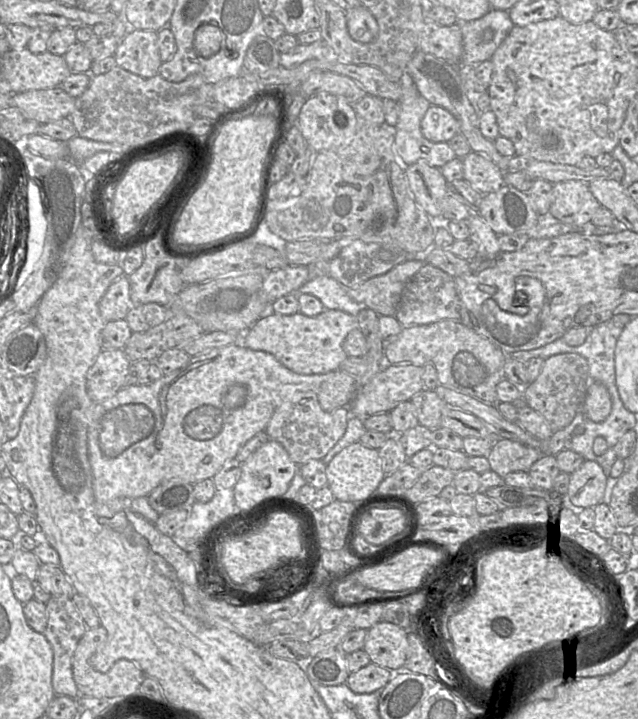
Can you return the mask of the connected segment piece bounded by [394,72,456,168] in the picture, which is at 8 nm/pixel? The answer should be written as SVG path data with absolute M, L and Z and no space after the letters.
M405 72L400 80L402 95L399 99L399 116L394 135L394 151L403 164L411 165L418 160L424 160L428 165L441 168L447 162L456 158L454 151L447 143L431 142L421 132L421 120L430 103L419 93L411 76Z

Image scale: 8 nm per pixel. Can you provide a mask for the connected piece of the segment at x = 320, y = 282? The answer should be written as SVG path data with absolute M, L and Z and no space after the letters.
M326 275L314 276L299 289L299 293L318 298L325 309L340 310L354 317L363 308L363 305L348 295L345 287Z

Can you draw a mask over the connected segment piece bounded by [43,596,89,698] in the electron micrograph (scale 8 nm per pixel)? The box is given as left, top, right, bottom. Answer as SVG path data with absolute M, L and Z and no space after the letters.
M52 596L46 604L47 626L44 636L53 649L52 687L55 695L78 698L79 692L73 678L72 660L77 645L89 629L71 597Z

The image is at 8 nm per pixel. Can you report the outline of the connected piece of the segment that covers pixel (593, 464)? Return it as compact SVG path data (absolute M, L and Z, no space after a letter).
M588 461L570 474L568 491L562 496L562 507L583 510L603 501L608 477L596 461Z

